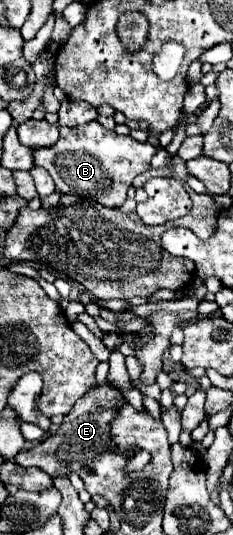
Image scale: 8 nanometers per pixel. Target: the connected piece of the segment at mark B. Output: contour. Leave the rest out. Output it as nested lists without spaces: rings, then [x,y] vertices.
[[[97,120],[73,126],[59,128],[61,136],[57,144],[49,148],[35,148],[33,158],[35,166],[45,168],[57,184],[57,190],[63,194],[77,194],[85,198],[99,200],[107,208],[117,208],[127,200],[127,190],[135,176],[151,168],[151,158],[155,148],[149,142],[137,142],[131,136],[119,136],[113,130],[103,128]]]

